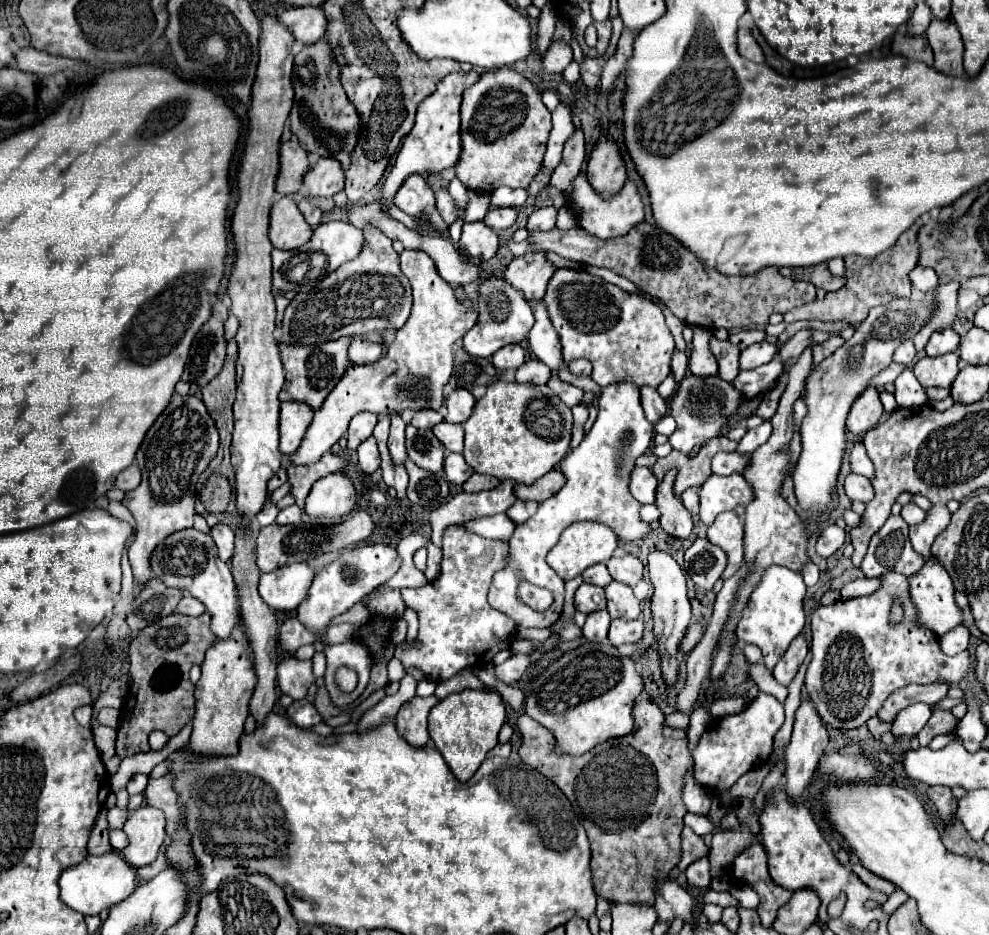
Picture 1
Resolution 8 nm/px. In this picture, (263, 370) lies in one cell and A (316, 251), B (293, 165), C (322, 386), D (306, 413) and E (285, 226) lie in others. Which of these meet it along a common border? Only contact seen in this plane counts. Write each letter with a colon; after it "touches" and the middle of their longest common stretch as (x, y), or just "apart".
A: touches (271, 268)
B: touches (278, 170)
C: touches (283, 371)
D: touches (278, 429)
E: touches (269, 223)

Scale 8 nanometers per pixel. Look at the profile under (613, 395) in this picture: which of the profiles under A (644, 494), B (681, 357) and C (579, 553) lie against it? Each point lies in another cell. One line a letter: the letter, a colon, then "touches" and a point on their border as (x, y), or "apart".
A: touches (628, 488)
B: apart
C: touches (562, 533)

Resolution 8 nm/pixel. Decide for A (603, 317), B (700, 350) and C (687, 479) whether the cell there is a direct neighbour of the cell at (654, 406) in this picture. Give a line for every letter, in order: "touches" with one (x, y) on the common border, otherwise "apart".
A: touches (648, 385)
B: apart
C: apart

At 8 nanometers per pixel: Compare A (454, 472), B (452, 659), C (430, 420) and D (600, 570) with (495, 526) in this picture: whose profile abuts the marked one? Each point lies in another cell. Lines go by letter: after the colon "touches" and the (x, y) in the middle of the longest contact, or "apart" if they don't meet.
A: apart
B: touches (480, 535)
C: apart
D: apart

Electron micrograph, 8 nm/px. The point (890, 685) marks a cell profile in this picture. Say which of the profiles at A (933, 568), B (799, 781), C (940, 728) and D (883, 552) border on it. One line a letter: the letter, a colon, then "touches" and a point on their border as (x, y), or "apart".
A: touches (914, 612)
B: touches (818, 713)
C: apart
D: touches (893, 571)

